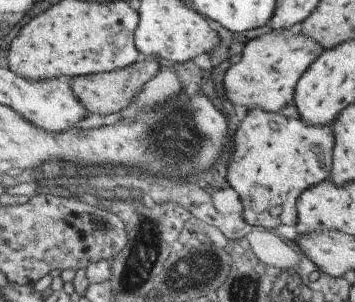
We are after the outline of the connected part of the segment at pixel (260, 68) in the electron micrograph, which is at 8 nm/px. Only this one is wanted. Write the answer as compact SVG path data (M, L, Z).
M271 30L268 34L249 40L242 51L241 61L225 73L223 89L233 105L244 105L263 111L279 111L293 103L299 78L316 61L324 49L310 37L297 34L287 37L283 30Z

